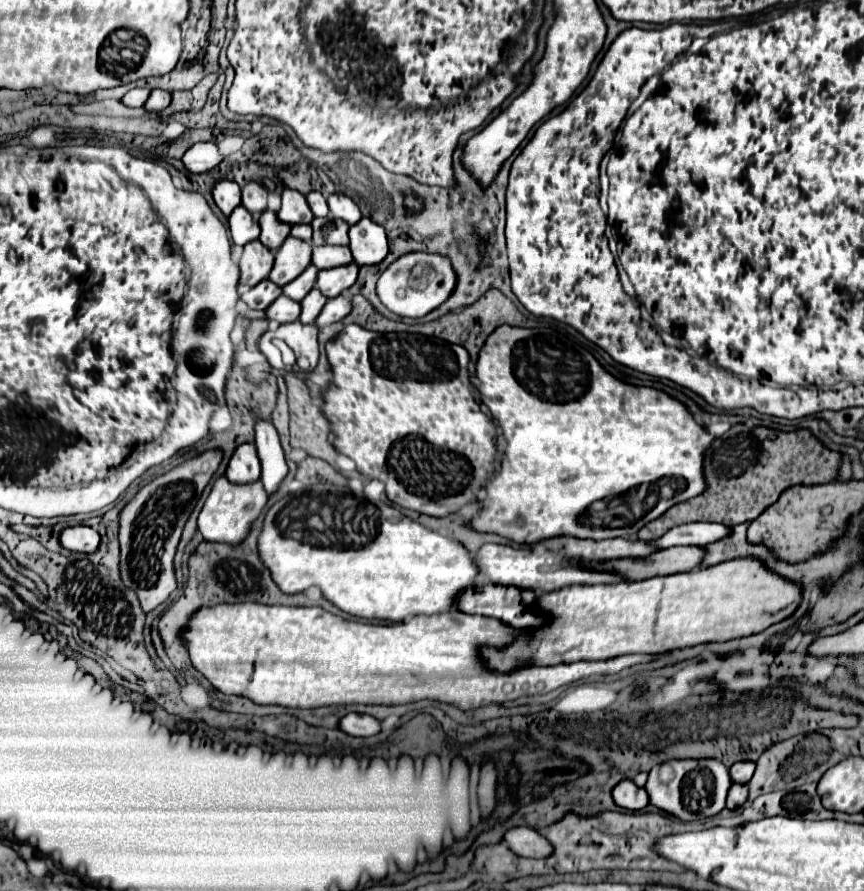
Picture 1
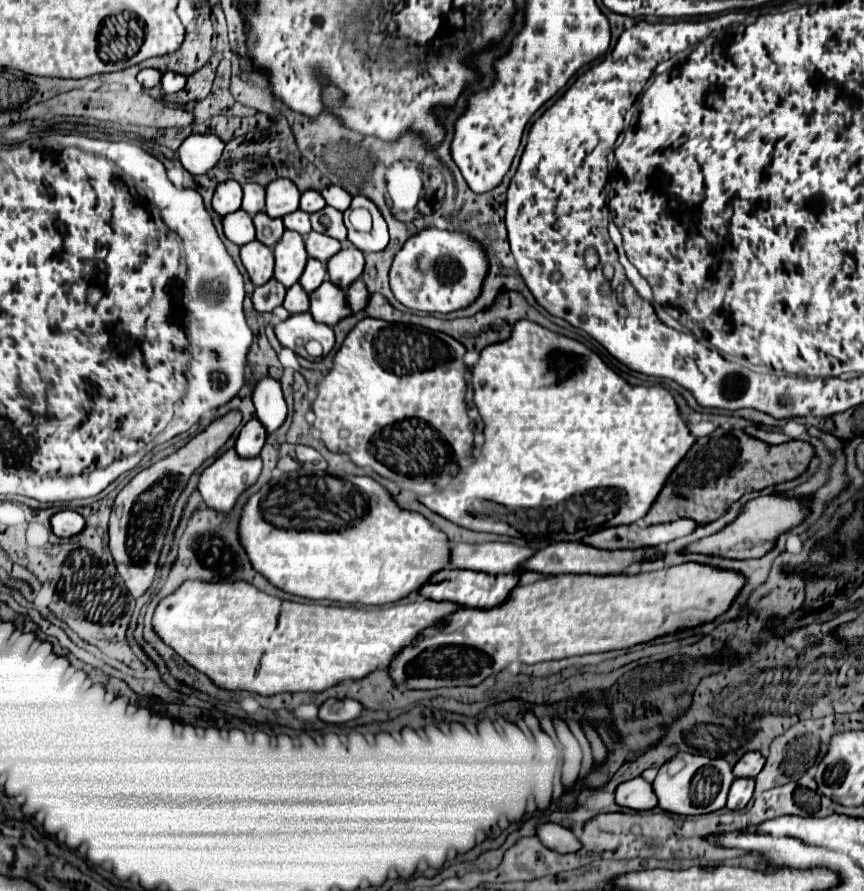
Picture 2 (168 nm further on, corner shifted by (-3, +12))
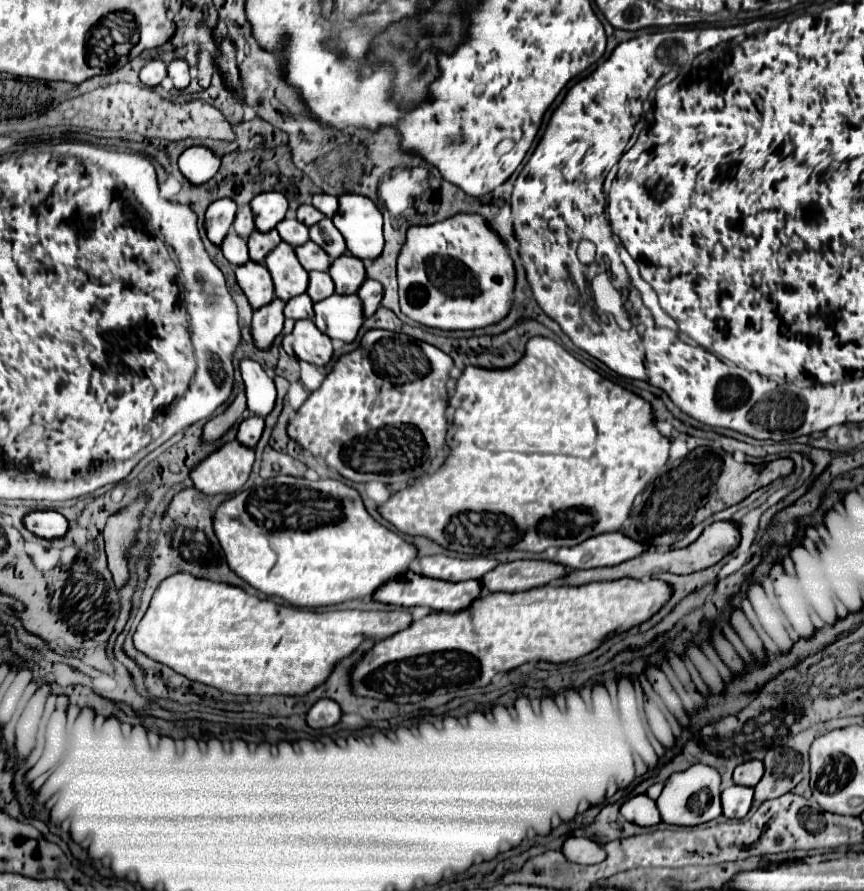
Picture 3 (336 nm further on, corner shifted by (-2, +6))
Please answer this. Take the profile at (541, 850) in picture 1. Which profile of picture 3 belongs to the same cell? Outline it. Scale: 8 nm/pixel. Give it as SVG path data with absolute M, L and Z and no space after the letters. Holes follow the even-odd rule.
M585 836L565 838L561 852L569 862L575 862L575 864L599 864L605 860L603 848Z

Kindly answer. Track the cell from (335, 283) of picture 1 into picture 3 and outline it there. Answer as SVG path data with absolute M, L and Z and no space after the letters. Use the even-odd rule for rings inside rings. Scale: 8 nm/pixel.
M345 252L343 256L333 260L333 264L329 268L329 274L335 282L337 294L355 294L367 278L363 262L349 252Z

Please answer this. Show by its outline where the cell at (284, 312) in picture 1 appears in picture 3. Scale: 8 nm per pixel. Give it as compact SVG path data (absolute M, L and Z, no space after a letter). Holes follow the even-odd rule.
M299 294L291 298L285 304L285 318L293 320L303 320L303 318L313 318L313 302L307 294Z

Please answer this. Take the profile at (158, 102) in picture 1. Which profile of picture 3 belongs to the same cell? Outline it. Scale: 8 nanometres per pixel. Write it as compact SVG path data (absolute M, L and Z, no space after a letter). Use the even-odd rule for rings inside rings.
M173 60L169 64L169 78L173 80L173 86L177 90L183 90L189 86L189 66L185 60Z

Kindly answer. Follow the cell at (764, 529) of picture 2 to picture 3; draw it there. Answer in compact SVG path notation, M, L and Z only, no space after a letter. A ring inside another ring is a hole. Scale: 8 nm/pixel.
M721 520L703 530L703 534L687 548L681 550L667 550L659 554L657 550L649 550L633 560L627 560L617 566L607 566L607 568L593 568L593 570L573 570L571 576L563 580L563 584L587 584L587 582L597 582L597 580L619 580L619 578L643 578L643 574L659 574L659 572L673 572L673 574L691 574L705 570L709 566L715 566L721 558L725 558L729 552L733 552L741 542L741 532L739 524L735 520Z

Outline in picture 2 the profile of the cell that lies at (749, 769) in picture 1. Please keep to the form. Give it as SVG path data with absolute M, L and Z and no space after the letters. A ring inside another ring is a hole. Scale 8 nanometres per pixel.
M748 752L740 762L734 766L734 776L736 778L756 778L760 770L764 768L764 756L760 752Z

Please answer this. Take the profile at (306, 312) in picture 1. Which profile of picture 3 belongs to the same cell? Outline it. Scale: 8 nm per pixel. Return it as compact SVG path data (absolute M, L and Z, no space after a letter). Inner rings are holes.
M333 294L315 306L315 326L323 330L329 338L337 338L343 342L353 342L361 324L363 324L363 308L357 294L339 296Z

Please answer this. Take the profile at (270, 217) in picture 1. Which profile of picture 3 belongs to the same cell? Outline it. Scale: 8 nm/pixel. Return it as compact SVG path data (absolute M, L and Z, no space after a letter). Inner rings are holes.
M255 230L251 236L249 236L249 256L251 260L255 262L263 262L265 256L281 242L281 236L277 234L277 230L271 230L271 232L259 232Z

